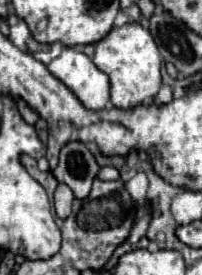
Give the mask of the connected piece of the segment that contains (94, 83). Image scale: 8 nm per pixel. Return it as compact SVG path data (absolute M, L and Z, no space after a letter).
M64 47L60 57L50 61L48 69L54 77L66 83L66 87L84 103L84 107L100 111L108 105L108 75L102 73L84 53L72 47Z

